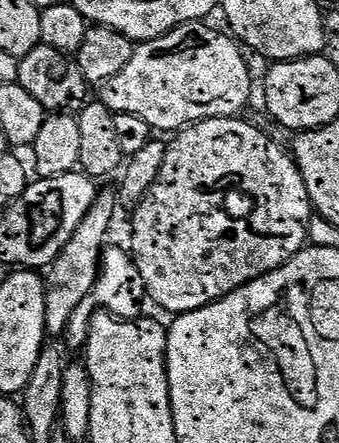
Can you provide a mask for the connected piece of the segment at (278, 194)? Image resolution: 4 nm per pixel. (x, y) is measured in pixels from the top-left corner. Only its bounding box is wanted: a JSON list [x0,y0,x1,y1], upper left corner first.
[129,117,312,313]

